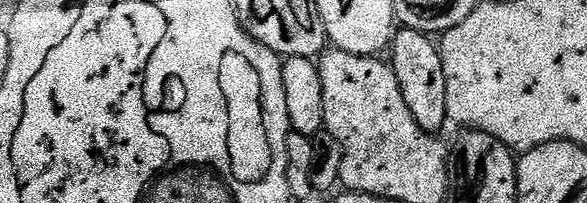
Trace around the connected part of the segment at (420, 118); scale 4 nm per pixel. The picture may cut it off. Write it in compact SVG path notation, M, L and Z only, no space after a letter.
M399 30L392 40L388 62L396 73L396 81L400 81L400 93L404 93L404 101L412 117L416 117L416 125L438 133L448 123L448 84L444 81L444 61L439 44L430 39L433 38L425 31Z

